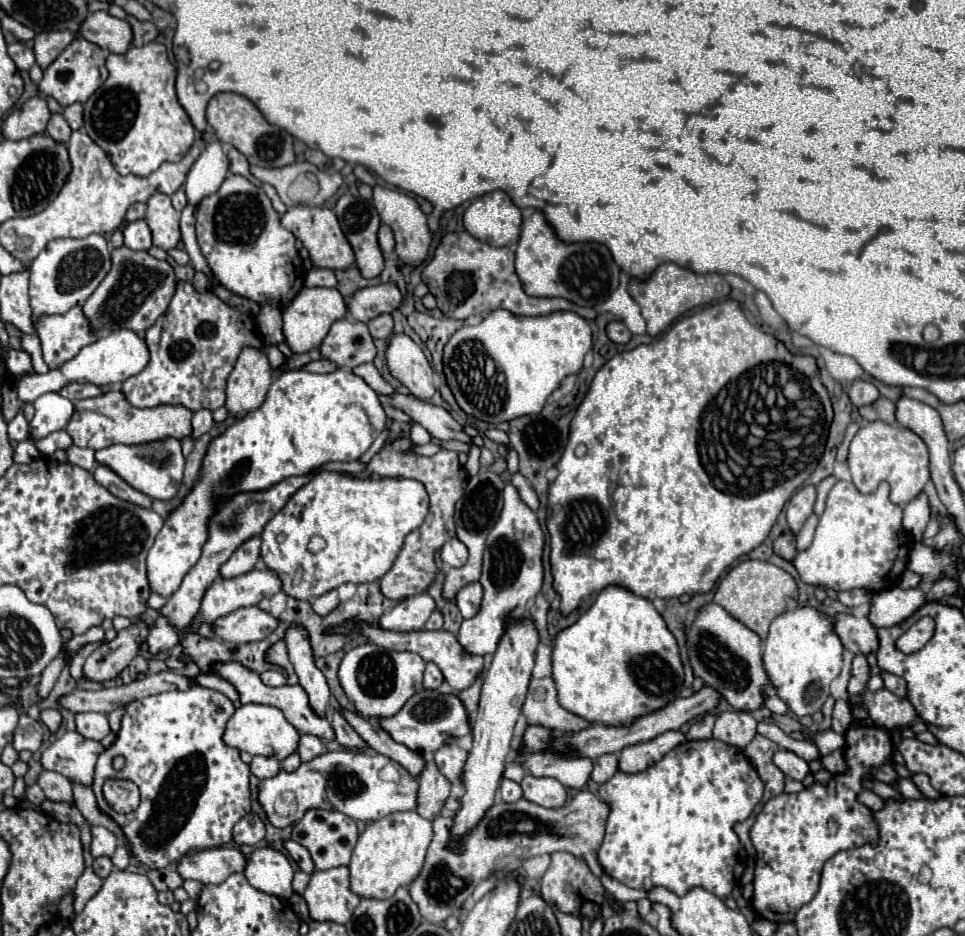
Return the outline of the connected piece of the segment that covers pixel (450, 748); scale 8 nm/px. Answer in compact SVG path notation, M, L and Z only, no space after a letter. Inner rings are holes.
M455 741L445 743L441 749L435 751L435 763L439 767L439 771L449 779L449 781L459 781L461 779L461 771L467 759L467 751L459 749Z

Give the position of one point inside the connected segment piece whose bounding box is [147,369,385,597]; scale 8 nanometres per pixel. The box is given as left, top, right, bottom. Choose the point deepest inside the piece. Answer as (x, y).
(307, 420)

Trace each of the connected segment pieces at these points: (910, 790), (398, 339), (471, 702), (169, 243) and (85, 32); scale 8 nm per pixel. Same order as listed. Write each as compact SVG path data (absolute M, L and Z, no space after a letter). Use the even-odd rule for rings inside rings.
M901 779L897 785L893 785L905 799L925 799L923 793L915 787L915 783L911 779Z
M393 335L387 347L387 365L393 377L397 377L409 391L421 401L435 395L433 369L423 349L407 335Z
M483 673L477 675L475 683L473 683L469 689L463 689L463 691L457 693L457 697L461 697L461 703L465 705L469 717L471 717L473 711L477 711L477 695L479 695L479 691L481 691L481 683L483 683Z
M155 193L147 201L147 215L145 223L149 225L153 233L153 245L169 251L177 247L181 241L181 231L179 231L179 211L173 209L171 199L163 193Z
M107 11L91 13L79 31L87 41L111 53L125 53L133 43L133 29L125 19L117 19Z

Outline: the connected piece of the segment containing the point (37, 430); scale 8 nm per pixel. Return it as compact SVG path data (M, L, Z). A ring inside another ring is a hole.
M45 393L35 403L35 417L29 423L31 435L35 439L47 437L53 431L65 429L75 405L69 399L61 399L57 393Z

